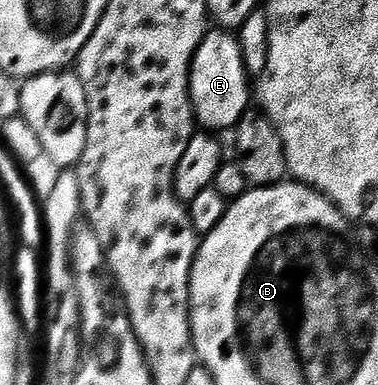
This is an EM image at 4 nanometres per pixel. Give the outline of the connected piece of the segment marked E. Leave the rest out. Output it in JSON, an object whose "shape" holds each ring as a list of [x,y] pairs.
{"shape":[[[230,31],[207,32],[206,37],[200,43],[200,47],[194,53],[194,61],[190,65],[190,104],[197,124],[206,131],[218,131],[214,129],[233,130],[251,108],[250,97],[252,101],[252,77],[246,71],[244,55],[237,36]]]}

